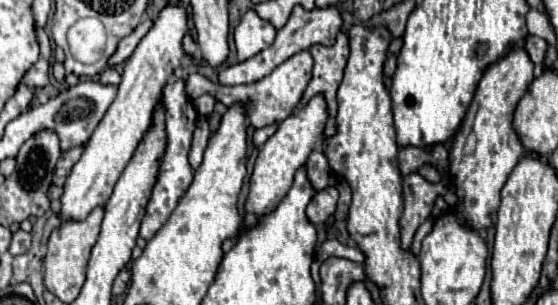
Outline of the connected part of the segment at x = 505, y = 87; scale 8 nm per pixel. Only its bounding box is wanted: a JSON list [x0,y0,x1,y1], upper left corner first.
[450,48,534,230]

